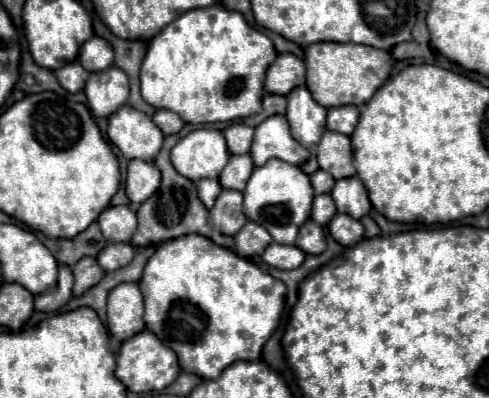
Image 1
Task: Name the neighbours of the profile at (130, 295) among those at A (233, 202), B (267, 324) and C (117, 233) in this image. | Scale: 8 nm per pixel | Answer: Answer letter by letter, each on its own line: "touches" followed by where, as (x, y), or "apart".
A: apart
B: touches (143, 304)
C: apart

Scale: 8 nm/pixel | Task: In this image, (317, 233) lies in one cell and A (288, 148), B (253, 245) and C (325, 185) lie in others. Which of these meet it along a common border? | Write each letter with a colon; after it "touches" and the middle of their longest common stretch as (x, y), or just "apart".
A: apart
B: apart
C: apart

